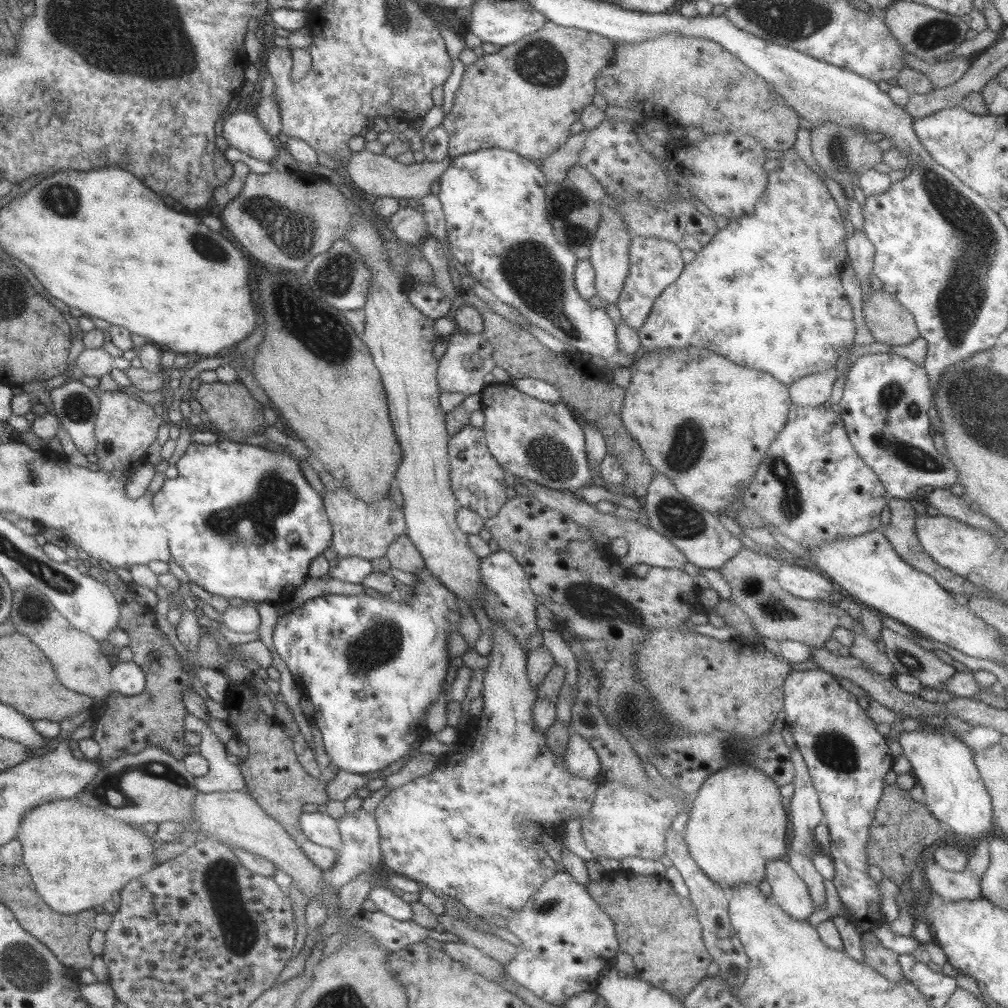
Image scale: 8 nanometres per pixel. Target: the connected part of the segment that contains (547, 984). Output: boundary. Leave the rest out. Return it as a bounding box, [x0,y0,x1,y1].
[504,870,620,1007]

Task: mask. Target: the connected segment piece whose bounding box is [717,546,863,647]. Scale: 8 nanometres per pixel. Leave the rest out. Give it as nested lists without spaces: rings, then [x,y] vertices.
[[[744,546],[733,558],[717,568],[729,585],[729,600],[747,615],[759,636],[772,638],[775,642],[797,640],[809,647],[821,647],[826,640],[832,638],[835,627],[843,627],[863,635],[863,625],[857,619],[849,617],[840,607],[832,606],[827,600],[800,599],[785,592],[775,578],[775,573],[783,562],[769,558],[769,554],[765,552],[767,551],[759,548],[749,550]]]

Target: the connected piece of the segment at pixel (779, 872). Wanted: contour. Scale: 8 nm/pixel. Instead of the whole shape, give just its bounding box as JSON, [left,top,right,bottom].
[765,859,814,921]

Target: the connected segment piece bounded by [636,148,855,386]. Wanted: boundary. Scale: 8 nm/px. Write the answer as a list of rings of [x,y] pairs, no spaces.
[[[793,148],[783,150],[782,156],[776,158],[775,161],[777,161],[777,168],[773,172],[767,172],[767,180],[765,180],[767,186],[755,204],[754,214],[736,218],[736,220],[730,221],[723,230],[719,230],[704,248],[695,252],[695,259],[685,264],[675,283],[665,286],[661,290],[661,294],[655,298],[649,316],[636,330],[644,353],[657,350],[673,350],[675,352],[685,348],[703,348],[723,355],[739,366],[769,373],[777,381],[789,386],[807,374],[825,371],[825,369],[835,366],[841,349],[847,345],[853,345],[855,336],[853,314],[839,279],[839,274],[845,266],[846,245],[843,242],[845,240],[843,220],[839,215],[836,203],[819,176],[805,165]]]

